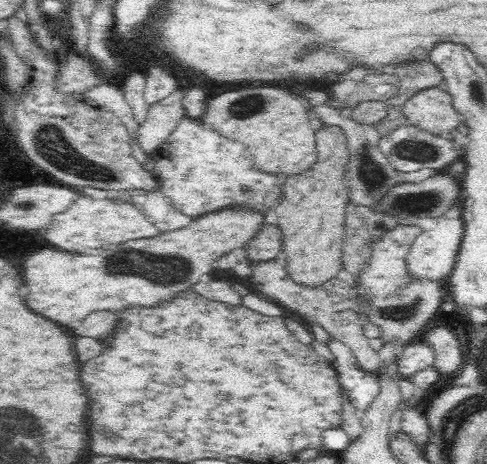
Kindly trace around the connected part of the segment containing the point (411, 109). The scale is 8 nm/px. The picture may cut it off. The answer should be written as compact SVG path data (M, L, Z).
M439 86L422 88L404 97L402 112L408 124L433 133L451 134L464 121L452 105L452 98Z

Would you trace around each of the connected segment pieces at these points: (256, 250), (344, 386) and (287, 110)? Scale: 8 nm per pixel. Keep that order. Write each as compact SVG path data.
M265 223L246 244L249 258L268 260L283 253L283 234L280 225Z
M334 340L328 346L332 352L329 365L336 372L343 400L358 414L363 414L379 396L382 377L358 367L354 351L340 341Z
M240 88L238 92L224 92L210 97L202 116L220 136L246 144L256 168L264 172L302 172L316 160L316 134L306 118L302 100L280 88Z

